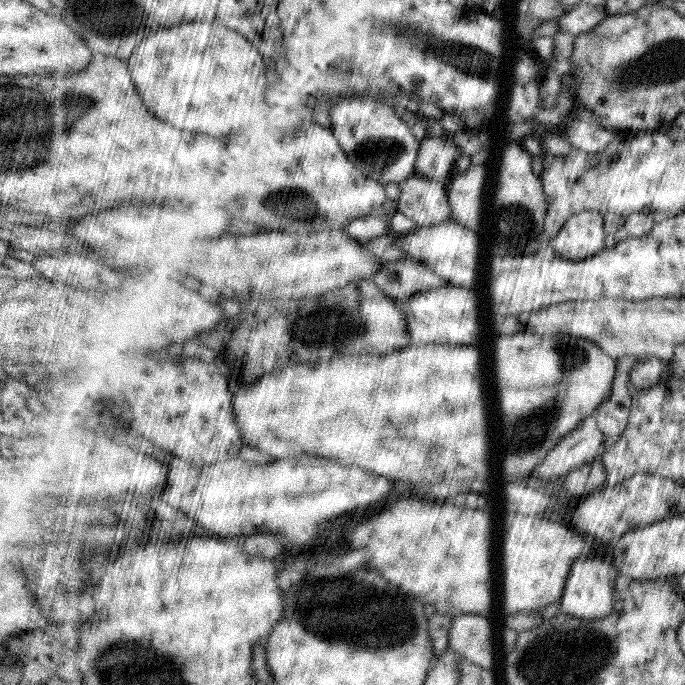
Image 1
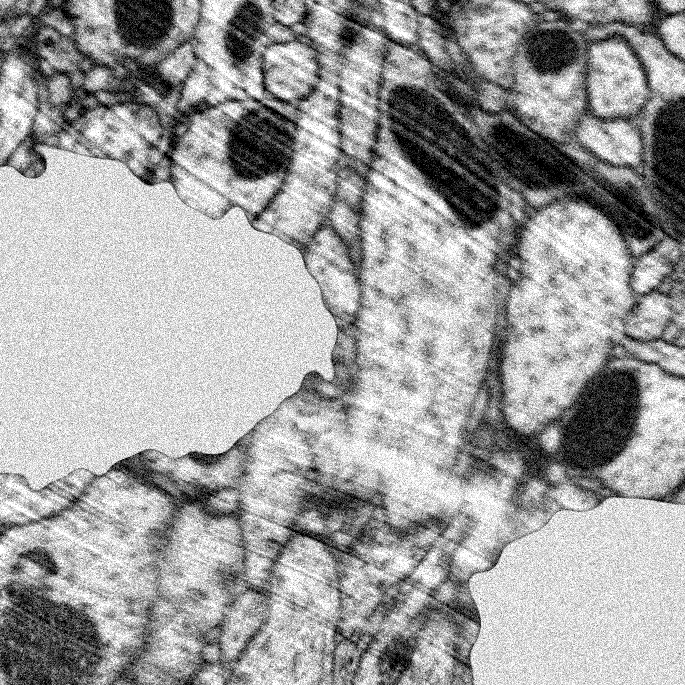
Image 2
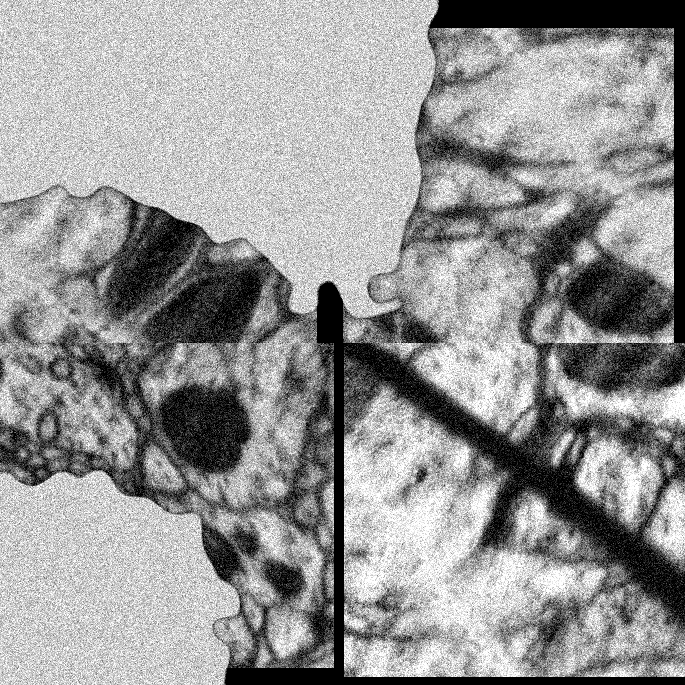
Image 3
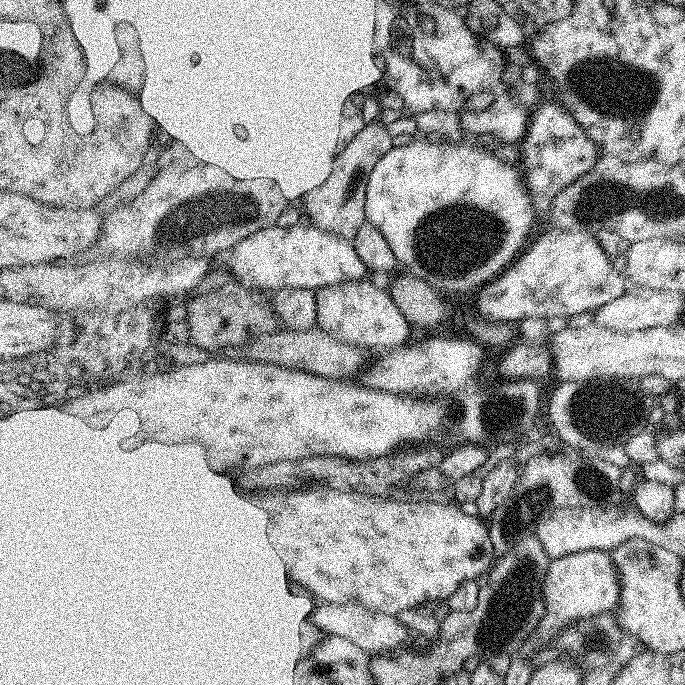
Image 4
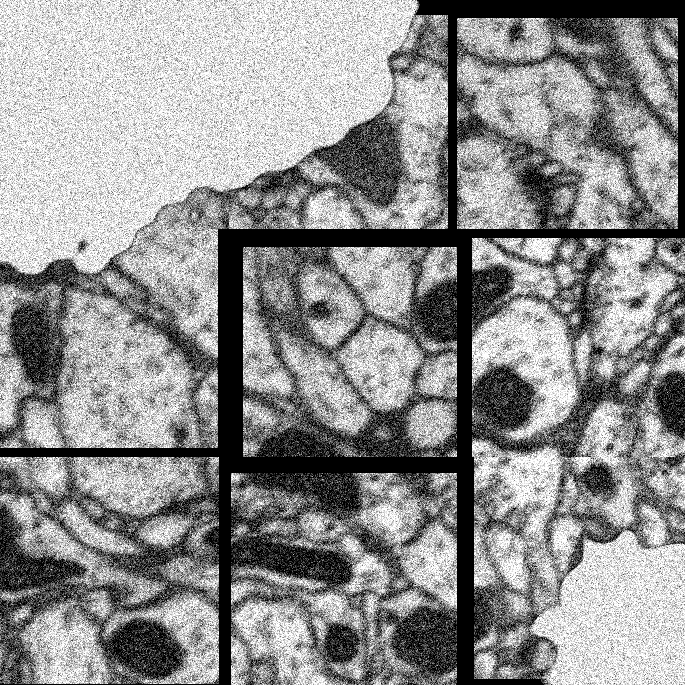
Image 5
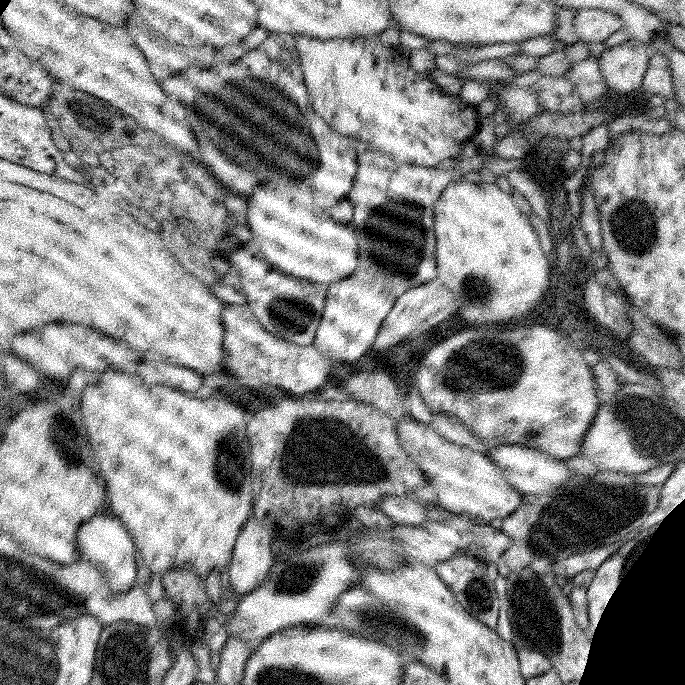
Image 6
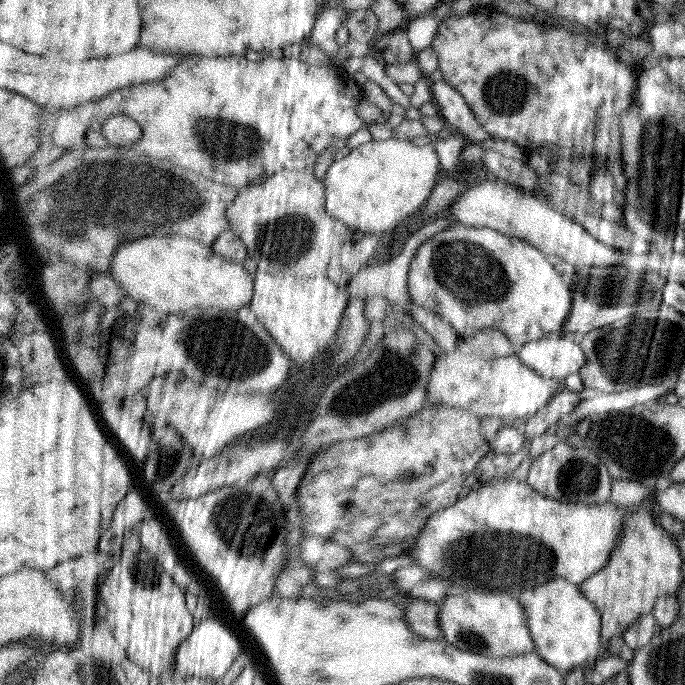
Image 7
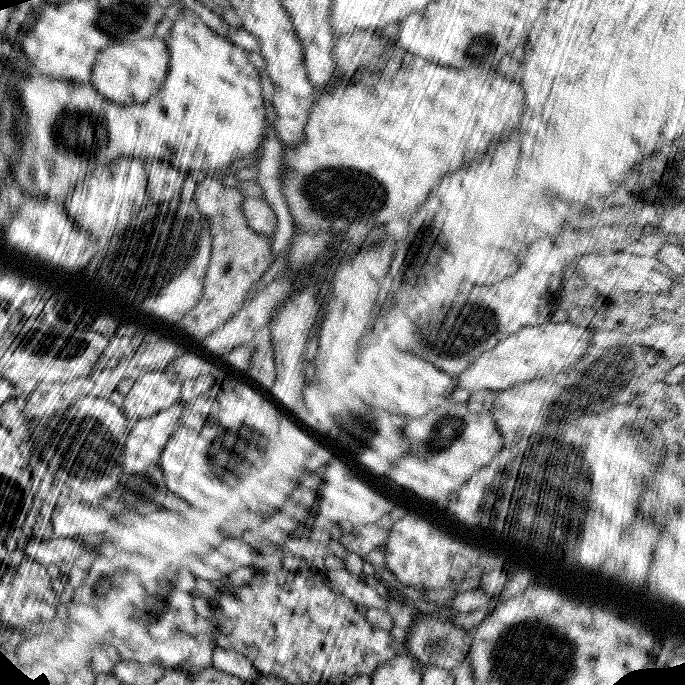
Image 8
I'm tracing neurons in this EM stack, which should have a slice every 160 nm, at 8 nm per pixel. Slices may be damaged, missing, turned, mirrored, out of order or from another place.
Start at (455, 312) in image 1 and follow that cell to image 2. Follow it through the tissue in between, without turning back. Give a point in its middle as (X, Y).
(328, 289)

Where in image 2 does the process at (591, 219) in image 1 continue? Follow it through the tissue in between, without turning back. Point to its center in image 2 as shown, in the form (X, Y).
(290, 69)

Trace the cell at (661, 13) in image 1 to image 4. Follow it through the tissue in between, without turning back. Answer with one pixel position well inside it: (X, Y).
(636, 62)

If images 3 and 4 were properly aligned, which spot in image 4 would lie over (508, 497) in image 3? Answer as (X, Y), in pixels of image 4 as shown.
(158, 207)

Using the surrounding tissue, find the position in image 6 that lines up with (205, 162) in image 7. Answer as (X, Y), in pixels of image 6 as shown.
(322, 110)

